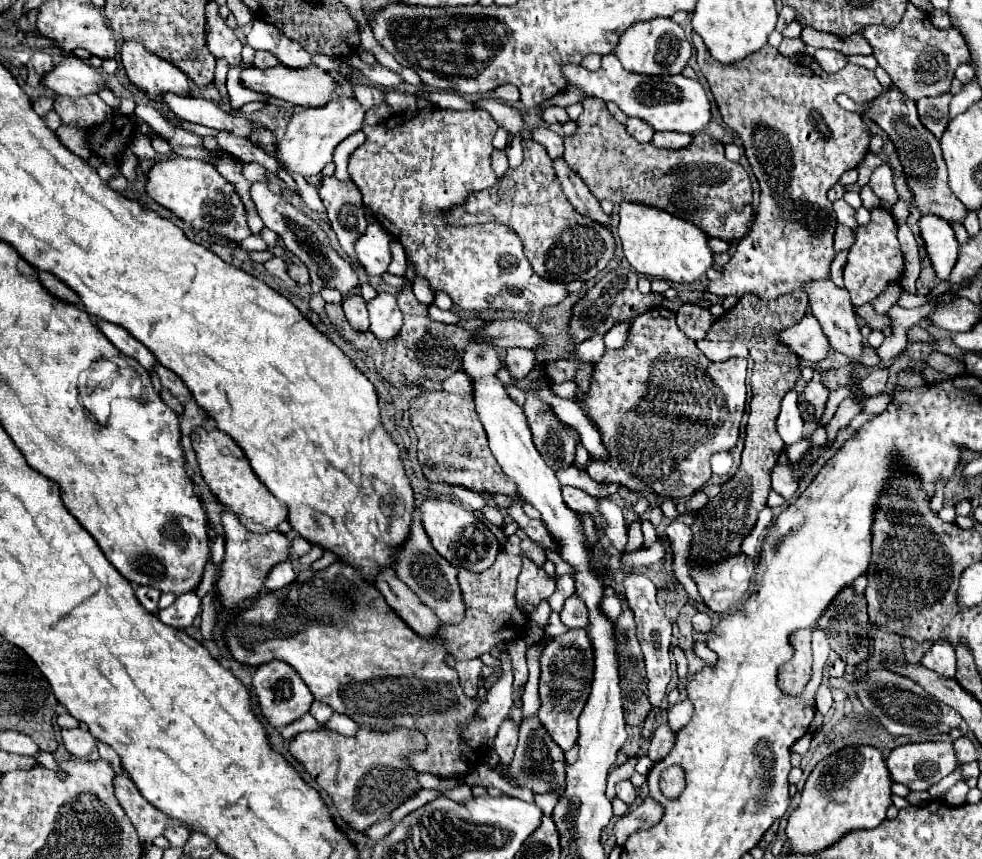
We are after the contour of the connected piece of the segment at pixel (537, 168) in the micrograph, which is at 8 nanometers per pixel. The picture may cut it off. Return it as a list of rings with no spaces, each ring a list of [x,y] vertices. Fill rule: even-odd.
[[[525,140],[523,152],[525,160],[519,168],[507,170],[493,188],[471,194],[465,206],[449,210],[445,218],[459,226],[499,222],[511,228],[521,238],[531,268],[545,280],[567,284],[573,280],[587,282],[595,278],[613,258],[615,242],[611,230],[573,210],[555,176],[553,160],[541,144]]]

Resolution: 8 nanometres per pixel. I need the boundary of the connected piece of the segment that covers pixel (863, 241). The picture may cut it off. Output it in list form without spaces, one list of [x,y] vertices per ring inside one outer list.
[[[873,208],[871,210],[871,222],[865,226],[859,226],[857,240],[849,250],[847,264],[843,270],[843,282],[845,288],[851,294],[851,300],[855,306],[873,302],[889,284],[897,284],[903,278],[903,252],[897,240],[897,222],[891,212],[885,208]]]

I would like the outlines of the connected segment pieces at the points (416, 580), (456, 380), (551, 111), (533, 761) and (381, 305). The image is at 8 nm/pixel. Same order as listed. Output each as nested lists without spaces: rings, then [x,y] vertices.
[[[417,518],[413,520],[409,540],[403,548],[397,550],[397,562],[395,562],[393,570],[419,596],[419,600],[423,604],[427,604],[439,616],[439,620],[443,624],[459,624],[459,620],[463,620],[465,604],[463,604],[463,596],[459,592],[457,568],[447,564],[447,560],[443,560],[443,556],[439,556],[435,552],[435,548],[431,548],[431,542],[427,540],[421,520],[417,520]]]
[[[457,372],[453,376],[449,376],[449,380],[441,382],[443,390],[445,392],[453,392],[453,394],[459,394],[459,396],[467,396],[471,398],[471,378],[467,378],[463,372]]]
[[[547,108],[543,114],[541,114],[541,120],[543,122],[567,122],[567,112],[565,108]]]
[[[527,716],[521,722],[519,728],[519,742],[515,750],[515,758],[511,764],[511,782],[517,786],[531,788],[535,794],[543,794],[549,790],[563,792],[565,788],[565,756],[563,750],[547,736],[547,730],[543,730],[543,724],[539,724],[539,716]]]
[[[381,292],[377,298],[373,298],[369,304],[369,320],[371,320],[371,332],[379,340],[391,340],[401,332],[403,326],[403,314],[397,306],[395,296]]]

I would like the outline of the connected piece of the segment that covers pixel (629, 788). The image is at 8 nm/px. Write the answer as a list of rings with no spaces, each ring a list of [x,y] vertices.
[[[621,780],[621,782],[617,784],[617,798],[623,800],[627,806],[633,806],[639,796],[637,796],[635,786],[633,786],[629,780]]]

